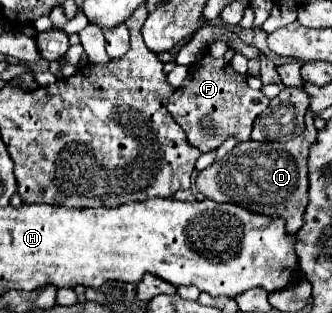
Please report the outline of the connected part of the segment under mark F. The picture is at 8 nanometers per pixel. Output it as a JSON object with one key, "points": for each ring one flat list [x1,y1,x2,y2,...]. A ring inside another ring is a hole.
{"points":[[202,55,190,65,186,79,170,97,168,111,182,125,188,143,200,149,200,153,208,153,216,151,228,137,236,137,238,145,250,141,254,119,268,107,268,103,270,99,262,91,250,89,246,77,236,73,228,61]]}

